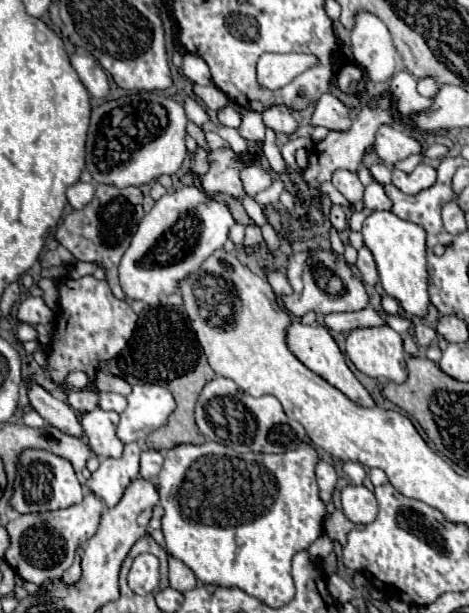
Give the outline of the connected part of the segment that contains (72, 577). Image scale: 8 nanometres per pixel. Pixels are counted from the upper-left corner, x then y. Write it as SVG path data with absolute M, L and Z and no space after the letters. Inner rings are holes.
M81 547L75 551L77 555L75 555L75 561L73 561L73 565L63 573L63 577L61 577L61 583L63 583L63 587L69 587L69 585L75 585L79 579L81 579Z

